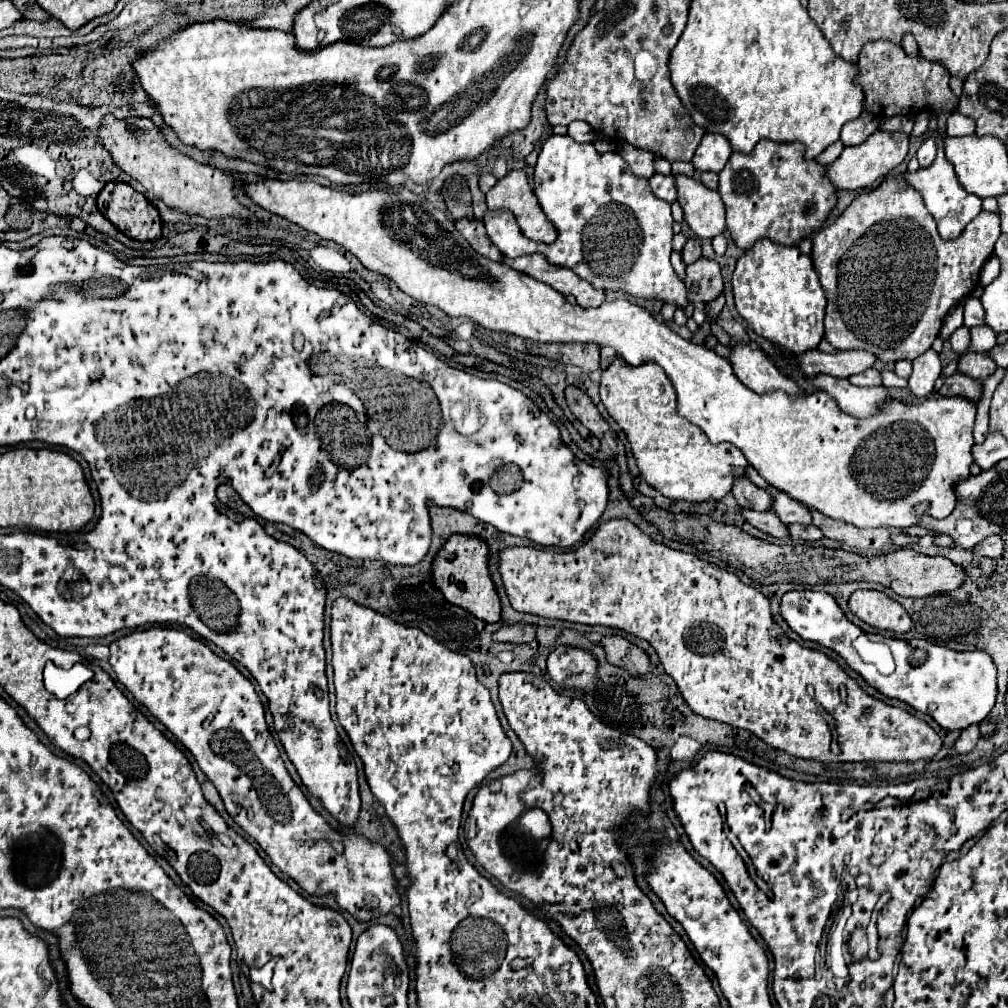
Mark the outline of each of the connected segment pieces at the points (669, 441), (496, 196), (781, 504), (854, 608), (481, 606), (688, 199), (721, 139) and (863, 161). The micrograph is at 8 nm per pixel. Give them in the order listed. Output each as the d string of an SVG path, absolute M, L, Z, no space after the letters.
M615 358L609 364L609 368L601 374L599 394L601 394L601 402L605 404L609 416L625 432L625 436L631 444L631 450L637 458L641 476L645 478L645 482L649 486L657 488L663 496L667 496L671 500L687 500L687 502L703 502L707 498L721 500L725 494L729 494L733 480L737 476L745 474L747 460L733 444L729 444L729 442L711 444L709 438L705 436L705 432L701 432L701 428L697 428L695 424L691 424L689 420L681 418L681 416L677 416L675 390L669 384L669 378L665 376L665 372L661 372L661 368L657 364L643 364L639 368L629 368L629 364L625 364L621 358Z
M513 170L501 178L487 192L487 206L489 210L509 210L515 216L521 234L529 240L553 242L557 238L557 232L545 218L523 170Z
M775 492L773 496L773 508L771 508L783 524L809 524L811 522L811 512L807 506L803 506L797 500L791 500L785 492Z
M877 590L853 592L849 598L849 608L857 618L881 630L893 630L897 634L903 634L909 632L913 626L905 608L901 608L899 602Z
M451 536L433 560L433 580L451 604L461 604L483 622L501 620L501 600L489 574L489 548L477 536Z
M675 174L675 184L677 184L677 202L683 208L685 222L689 228L699 236L699 238L715 238L717 234L723 232L725 228L725 206L719 196L719 192L705 188L697 178L685 176L685 174Z
M705 134L691 160L695 172L721 172L731 156L729 140L721 134Z
M873 132L863 144L859 146L845 146L841 156L825 166L827 172L827 180L835 186L837 192L841 190L863 190L863 188L871 188L875 182L879 182L881 178L885 178L893 168L897 168L909 150L909 136L903 132Z

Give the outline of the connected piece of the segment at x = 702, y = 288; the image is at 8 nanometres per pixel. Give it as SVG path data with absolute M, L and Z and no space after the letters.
M699 258L695 264L687 266L685 286L687 286L687 296L693 304L715 300L723 290L719 264L709 258Z

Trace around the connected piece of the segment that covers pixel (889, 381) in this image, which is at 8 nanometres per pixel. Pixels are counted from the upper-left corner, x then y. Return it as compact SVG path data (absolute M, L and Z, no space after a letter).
M881 372L881 380L883 380L883 386L885 388L891 388L891 386L899 386L899 388L903 388L903 386L907 386L907 380L905 378L899 378L895 372Z

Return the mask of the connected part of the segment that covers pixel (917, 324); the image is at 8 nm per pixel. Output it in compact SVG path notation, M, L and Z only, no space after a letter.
M887 180L885 184L881 184L881 188L875 188L875 190L869 190L869 192L863 192L861 196L857 196L847 208L845 212L827 228L827 230L821 230L815 238L813 238L813 250L811 250L811 260L813 260L813 268L819 276L819 282L821 282L821 288L827 296L827 310L825 310L825 340L835 348L835 350L867 350L867 352L873 352L879 360L883 362L897 362L897 360L915 360L917 356L921 356L925 350L931 348L933 340L937 338L939 330L941 330L941 324L943 324L943 318L947 316L947 312L957 306L967 294L971 294L977 286L977 280L979 280L979 272L983 270L983 264L991 258L993 254L993 246L999 238L1001 230L999 230L999 216L993 214L993 212L981 212L979 216L975 216L969 224L967 224L967 230L963 230L955 240L943 240L937 232L937 224L933 220L933 216L927 212L921 196L905 186L905 182L901 180Z

